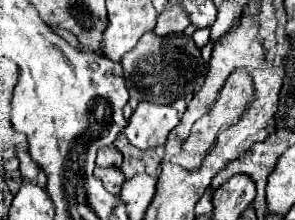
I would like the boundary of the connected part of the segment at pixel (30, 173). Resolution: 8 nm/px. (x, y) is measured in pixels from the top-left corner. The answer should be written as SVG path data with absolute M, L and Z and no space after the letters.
M18 148L18 160L20 160L20 172L24 178L28 180L34 180L40 172L38 164L34 164L34 160L30 158L30 154L24 150L24 148Z

